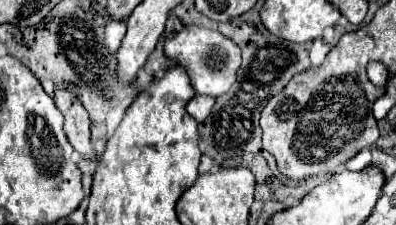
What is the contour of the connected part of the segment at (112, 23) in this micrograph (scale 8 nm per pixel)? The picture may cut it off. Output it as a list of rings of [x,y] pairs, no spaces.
[[[109,20],[105,28],[105,46],[107,50],[117,50],[121,46],[121,40],[127,32],[127,22],[125,20]]]

